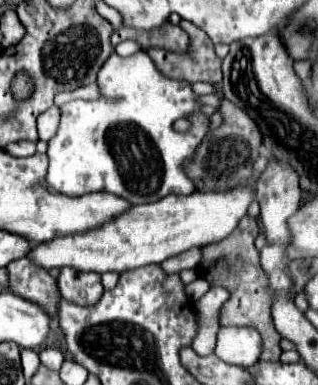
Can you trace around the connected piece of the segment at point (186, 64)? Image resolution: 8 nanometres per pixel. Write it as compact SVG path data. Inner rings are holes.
M191 21L179 23L183 31L191 37L191 53L181 57L167 57L167 53L161 53L161 49L149 49L153 63L157 69L167 77L179 77L189 83L195 81L207 81L207 83L221 83L221 59L215 55L211 39Z

